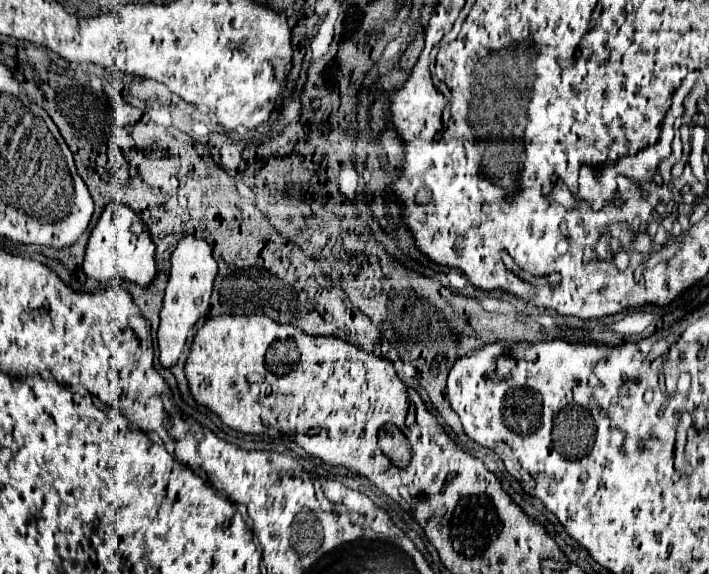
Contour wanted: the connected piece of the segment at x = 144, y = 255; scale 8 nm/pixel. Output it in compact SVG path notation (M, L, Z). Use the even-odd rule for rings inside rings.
M121 201L109 203L101 219L97 221L83 261L83 271L89 279L109 285L113 279L121 279L125 283L135 283L141 289L149 289L157 279L157 261L155 261L155 243L145 223Z

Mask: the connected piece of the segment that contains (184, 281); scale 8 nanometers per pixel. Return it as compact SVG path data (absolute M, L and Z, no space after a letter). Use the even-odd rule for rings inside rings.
M185 237L179 241L177 249L171 255L171 275L165 289L165 301L161 311L161 325L157 331L159 339L159 361L165 369L171 369L183 351L187 335L191 327L199 321L199 317L211 307L213 283L217 277L217 261L211 255L211 247L195 237Z

